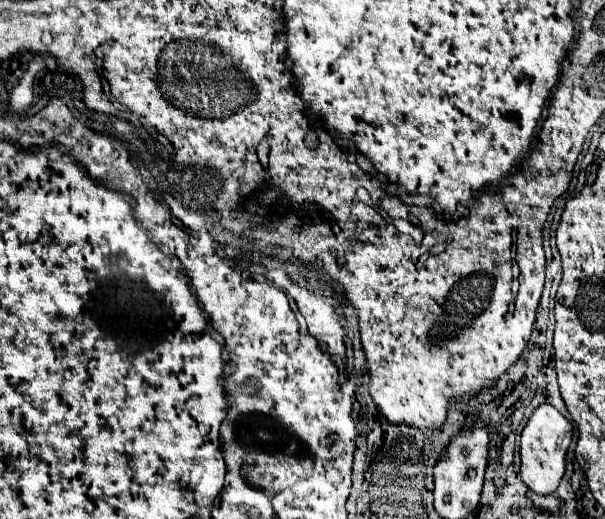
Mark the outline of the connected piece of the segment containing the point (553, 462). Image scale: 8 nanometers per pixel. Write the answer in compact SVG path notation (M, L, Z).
M541 404L521 434L521 478L537 494L551 494L557 490L565 474L565 454L573 438L571 422L551 404Z

